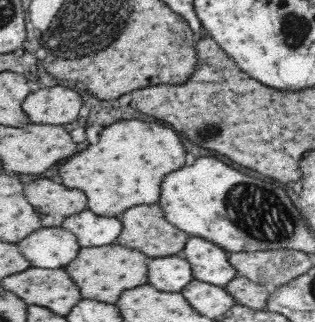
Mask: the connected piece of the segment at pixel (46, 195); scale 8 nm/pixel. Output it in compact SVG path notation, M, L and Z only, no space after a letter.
M39 178L25 186L27 200L35 206L45 228L61 226L61 222L81 210L87 210L87 198L79 190L69 190L49 178Z

